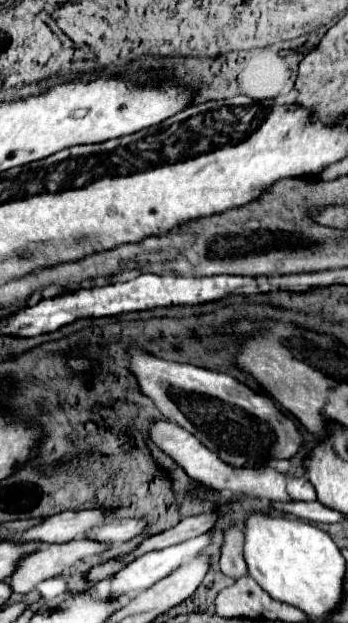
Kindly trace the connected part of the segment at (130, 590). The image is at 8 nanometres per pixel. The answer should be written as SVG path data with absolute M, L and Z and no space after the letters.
M204 533L186 543L162 551L152 551L134 559L134 563L126 565L122 571L118 571L118 575L114 575L110 599L114 601L118 597L134 597L136 593L152 587L156 581L176 571L182 565L182 561L196 557L208 543L210 533Z

